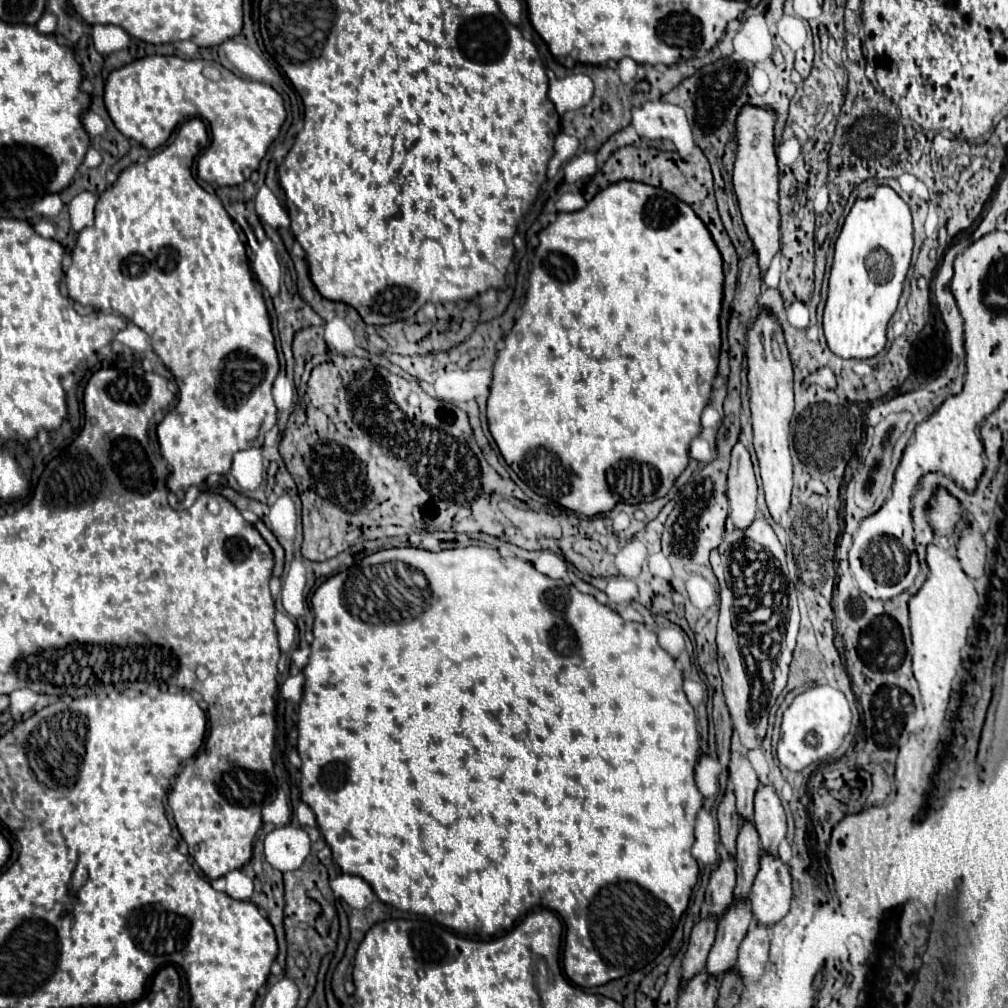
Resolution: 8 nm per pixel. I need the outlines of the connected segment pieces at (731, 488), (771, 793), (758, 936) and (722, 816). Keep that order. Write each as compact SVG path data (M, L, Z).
M738 440L732 448L730 472L728 472L728 500L730 516L738 528L746 528L756 516L756 476L750 460L750 452Z
M760 784L756 790L754 824L762 840L762 850L776 854L780 840L786 836L786 816L772 784Z
M754 922L738 948L736 962L736 968L746 982L756 982L764 974L764 966L768 962L768 948L770 948L768 928Z
M728 790L718 804L718 824L720 824L720 842L734 856L736 850L736 834L740 828L740 816L736 812L736 798L734 792Z

